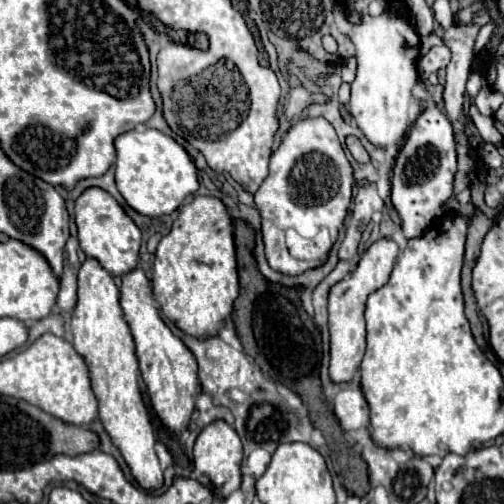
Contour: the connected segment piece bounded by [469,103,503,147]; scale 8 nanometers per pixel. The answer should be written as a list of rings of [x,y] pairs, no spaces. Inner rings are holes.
[[[471,103],[471,107],[469,107],[469,115],[471,115],[471,119],[473,119],[473,123],[475,123],[475,127],[477,127],[479,135],[483,137],[483,141],[485,141],[485,143],[493,143],[493,145],[501,147],[503,137],[495,131],[495,127],[493,127],[493,119],[491,119],[491,117],[481,115],[473,103]]]

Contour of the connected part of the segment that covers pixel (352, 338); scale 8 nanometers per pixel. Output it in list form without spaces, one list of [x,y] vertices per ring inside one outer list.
[[[381,237],[371,243],[371,247],[361,255],[359,265],[345,279],[335,283],[329,291],[329,331],[331,331],[331,365],[329,375],[333,381],[351,381],[357,373],[357,367],[365,353],[365,303],[369,293],[383,287],[391,275],[391,269],[397,261],[399,245]]]

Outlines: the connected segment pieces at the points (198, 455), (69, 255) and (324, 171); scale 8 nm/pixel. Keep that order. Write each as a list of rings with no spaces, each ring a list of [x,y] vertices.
[[[217,419],[213,423],[209,423],[197,437],[195,441],[195,449],[193,449],[193,457],[195,457],[195,471],[193,477],[197,477],[199,481],[205,479],[211,487],[213,493],[219,497],[229,497],[235,489],[239,489],[241,485],[241,459],[243,459],[243,445],[241,439],[237,435],[237,431],[233,429],[233,425],[229,425],[223,419]]]
[[[69,237],[67,245],[65,245],[65,267],[63,267],[63,275],[61,275],[61,291],[57,297],[57,305],[63,311],[71,311],[77,303],[77,271],[81,267],[79,259],[77,259],[77,249],[79,249],[79,241],[77,237]]]
[[[309,117],[309,119],[303,119],[303,133],[287,133],[287,135],[283,137],[279,149],[271,155],[271,161],[269,161],[269,175],[267,175],[267,179],[263,181],[263,185],[261,185],[261,187],[257,189],[257,193],[255,193],[255,203],[257,203],[257,207],[259,207],[259,211],[261,211],[261,217],[263,217],[263,227],[261,227],[261,231],[263,231],[265,253],[267,253],[269,265],[271,265],[275,271],[287,273],[287,275],[299,275],[299,273],[303,273],[303,271],[309,269],[309,267],[321,265],[321,263],[325,261],[325,257],[319,259],[319,261],[299,261],[299,259],[293,259],[293,257],[289,255],[289,251],[287,251],[287,245],[285,245],[285,231],[287,231],[289,227],[293,227],[293,229],[297,229],[301,235],[313,235],[313,233],[319,231],[319,227],[327,227],[331,239],[337,239],[337,233],[339,233],[339,229],[341,229],[341,225],[343,225],[343,221],[345,221],[345,215],[347,215],[347,209],[349,209],[349,203],[351,203],[351,189],[353,189],[353,171],[351,171],[351,165],[349,165],[349,161],[347,161],[347,157],[345,157],[345,153],[343,153],[343,147],[341,147],[341,143],[339,143],[339,139],[337,139],[335,129],[333,129],[323,117]]]

